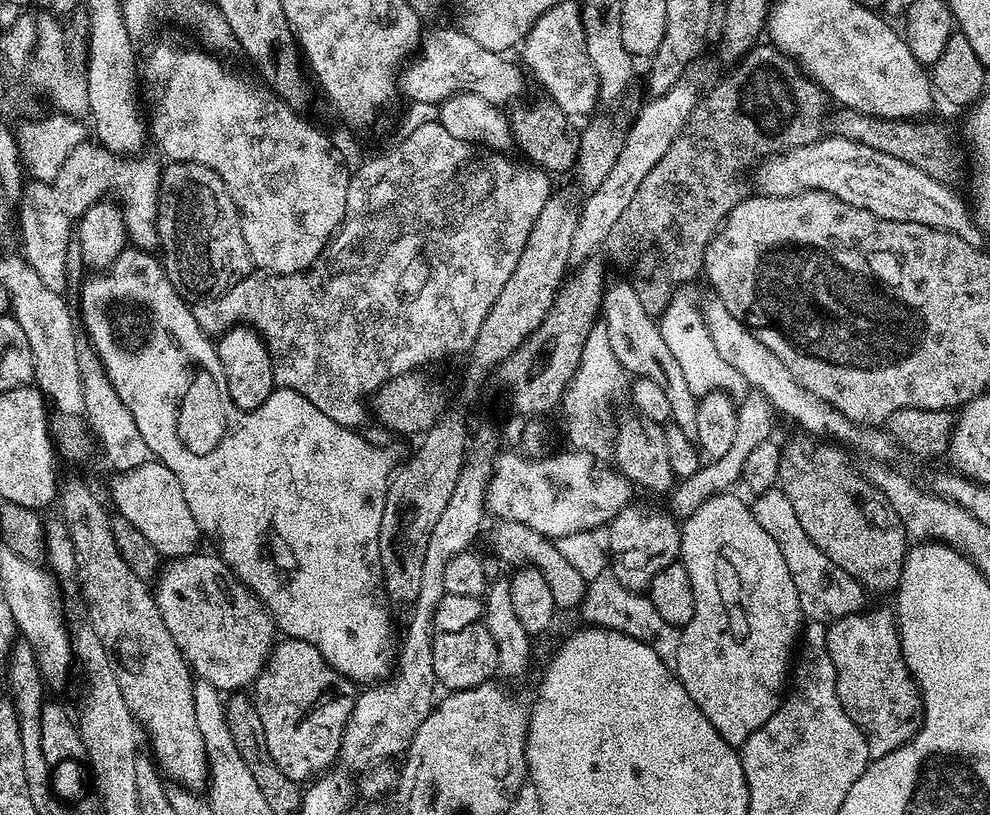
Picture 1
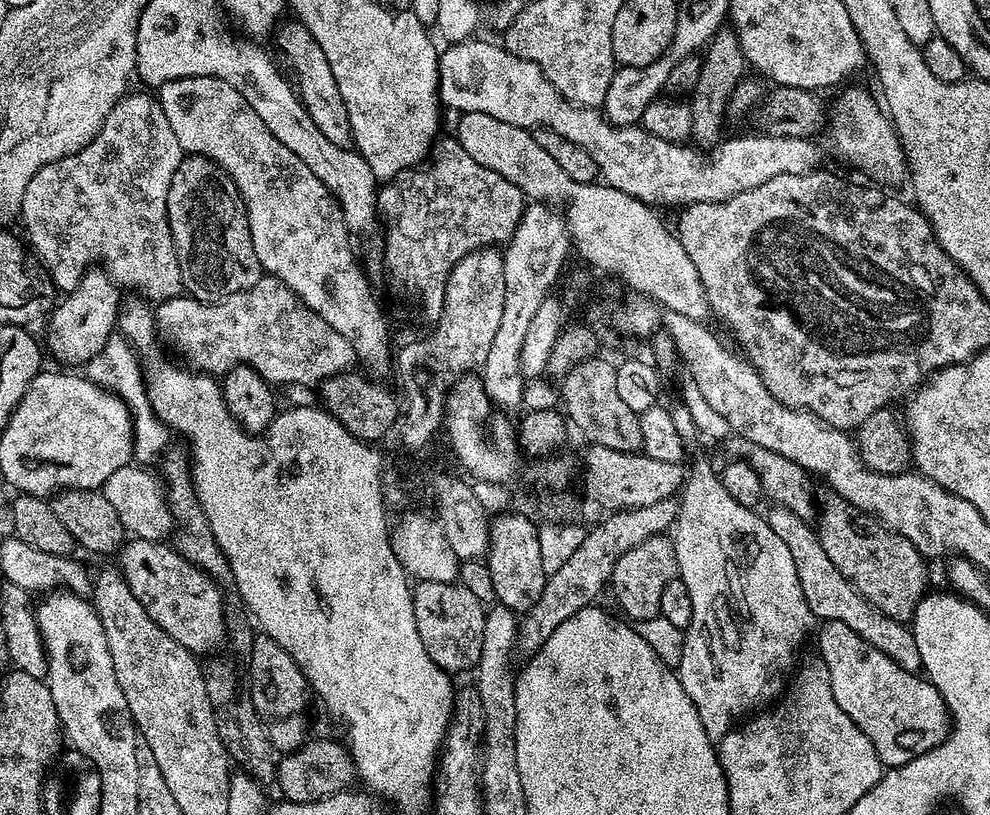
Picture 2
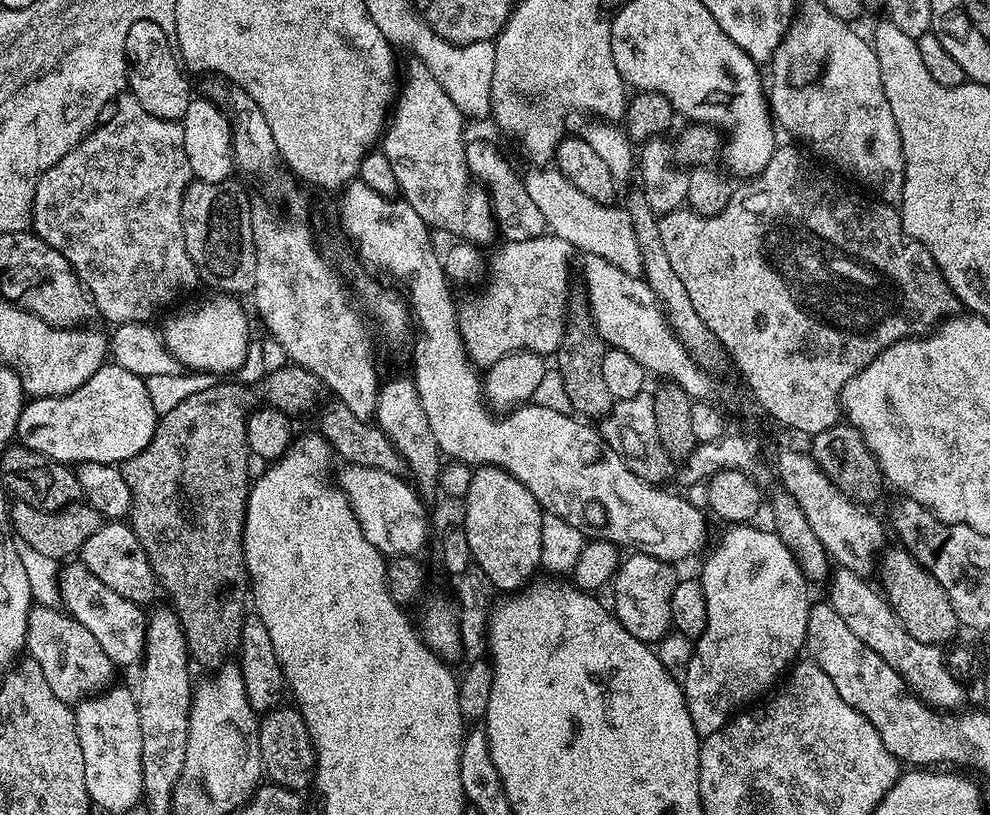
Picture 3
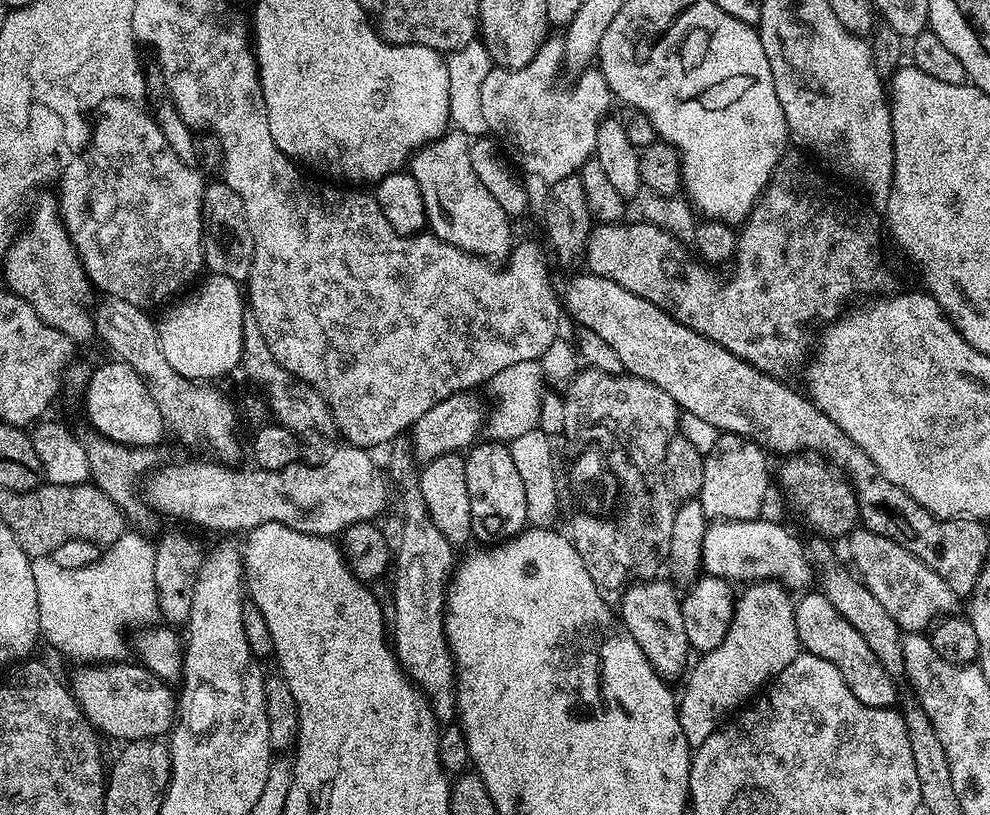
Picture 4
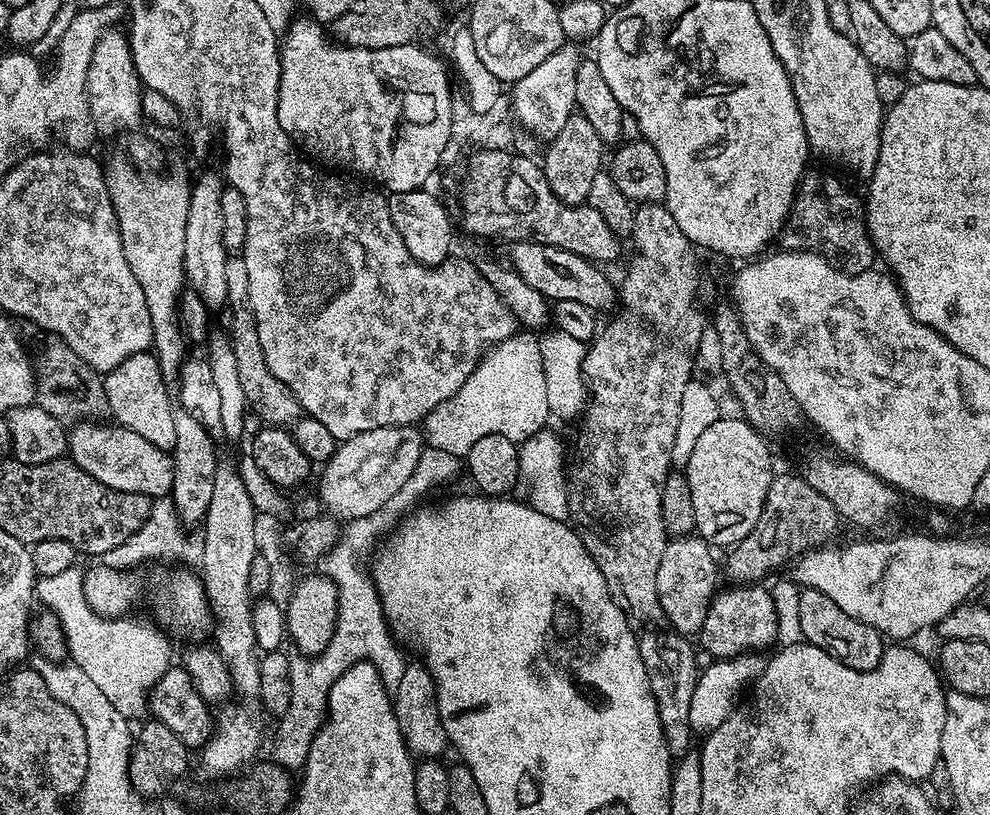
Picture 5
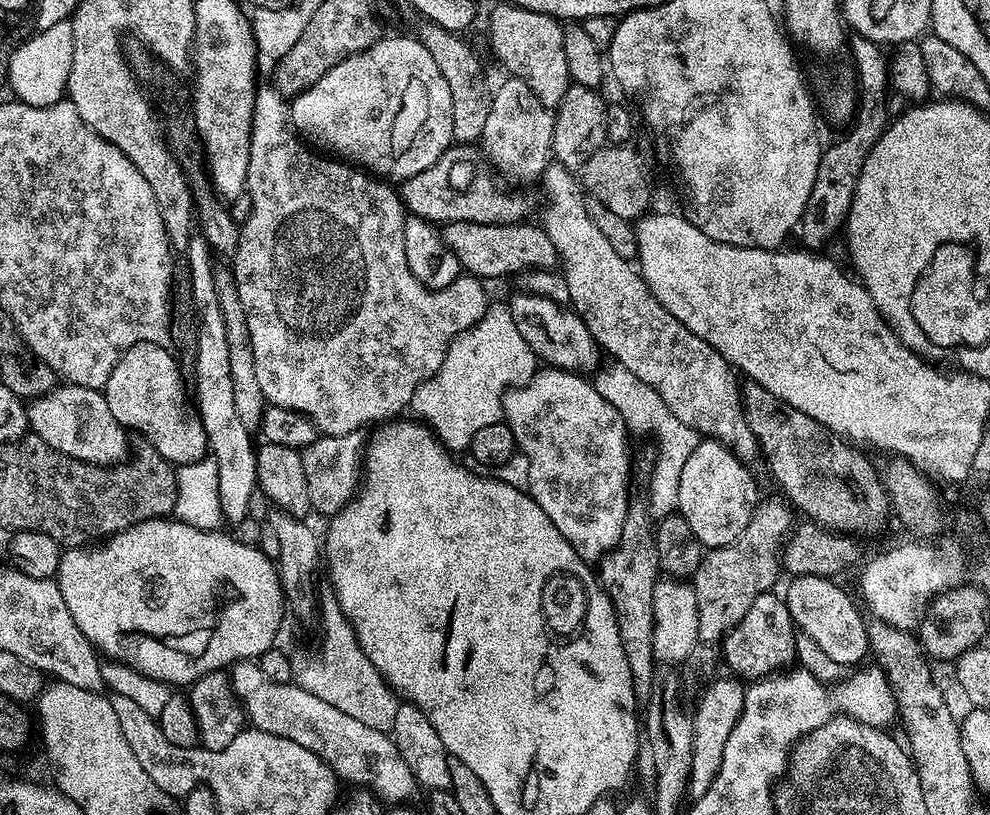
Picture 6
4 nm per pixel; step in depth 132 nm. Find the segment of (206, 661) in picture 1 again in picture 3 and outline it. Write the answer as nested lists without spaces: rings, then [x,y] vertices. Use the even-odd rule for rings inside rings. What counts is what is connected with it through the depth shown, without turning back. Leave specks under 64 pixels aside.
[[[104,523],[98,530],[94,530],[94,534],[90,534],[90,538],[86,538],[79,550],[78,560],[86,566],[86,570],[90,570],[90,574],[94,574],[94,578],[98,578],[98,582],[106,582],[114,594],[122,594],[122,598],[130,602],[148,606],[156,596],[156,588],[158,592],[158,577],[148,561],[142,542],[138,542],[131,523]]]

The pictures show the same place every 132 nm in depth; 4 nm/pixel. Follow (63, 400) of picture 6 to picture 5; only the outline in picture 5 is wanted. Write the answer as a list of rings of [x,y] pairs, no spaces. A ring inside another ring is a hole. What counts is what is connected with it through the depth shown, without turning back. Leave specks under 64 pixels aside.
[[[81,422],[71,429],[68,441],[70,458],[90,478],[110,486],[110,490],[122,490],[130,494],[142,494],[149,498],[164,498],[172,491],[174,465],[165,449],[146,442],[134,430],[100,424],[104,422]]]

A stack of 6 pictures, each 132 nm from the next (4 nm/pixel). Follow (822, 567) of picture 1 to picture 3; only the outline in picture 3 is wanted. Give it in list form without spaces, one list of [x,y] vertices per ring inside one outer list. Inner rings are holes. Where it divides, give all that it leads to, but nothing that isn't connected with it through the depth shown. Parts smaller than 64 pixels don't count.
[[[837,567],[831,573],[830,583],[827,585],[827,603],[831,604],[834,610],[838,610],[838,615],[842,617],[842,622],[850,626],[861,642],[866,642],[886,666],[890,666],[904,679],[906,686],[917,696],[921,702],[937,710],[960,710],[964,704],[964,684],[959,680],[957,673],[950,667],[939,647],[935,644],[918,642],[898,622],[894,610],[888,605],[884,598],[883,591],[874,589],[868,585],[869,581],[860,576],[857,572],[852,572],[848,568]],[[832,584],[832,585],[831,585]],[[876,591],[876,592],[875,592]],[[956,675],[956,676],[955,676]]]

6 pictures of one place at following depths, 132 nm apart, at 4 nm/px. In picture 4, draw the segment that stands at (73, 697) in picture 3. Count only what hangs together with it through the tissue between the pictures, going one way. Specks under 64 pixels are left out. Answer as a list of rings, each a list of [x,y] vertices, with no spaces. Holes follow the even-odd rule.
[[[139,662],[115,663],[85,663],[77,667],[78,670],[70,679],[72,694],[76,698],[84,716],[92,723],[93,728],[99,730],[105,737],[113,736],[119,742],[133,740],[155,741],[157,738],[164,738],[172,731],[172,725],[176,722],[176,710],[178,707],[178,696],[172,692],[169,685],[162,678],[158,678],[151,670]]]

